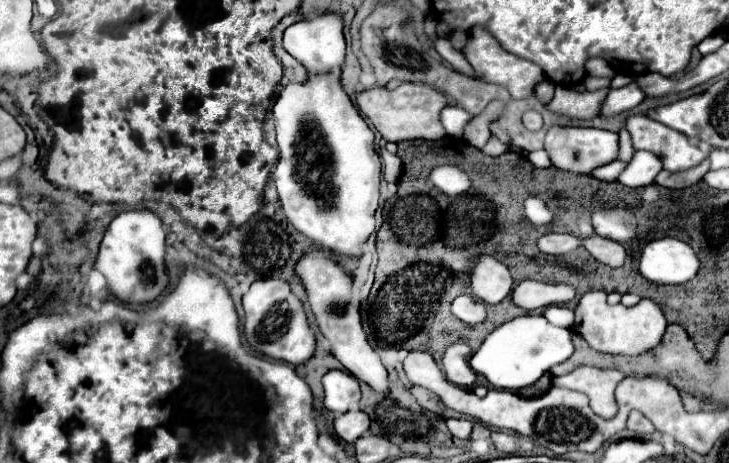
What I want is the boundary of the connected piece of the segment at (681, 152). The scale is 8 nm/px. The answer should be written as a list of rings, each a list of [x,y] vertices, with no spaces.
[[[629,116],[625,128],[631,132],[633,146],[659,156],[663,168],[669,172],[693,168],[707,158],[707,154],[693,146],[685,134],[647,116]]]

